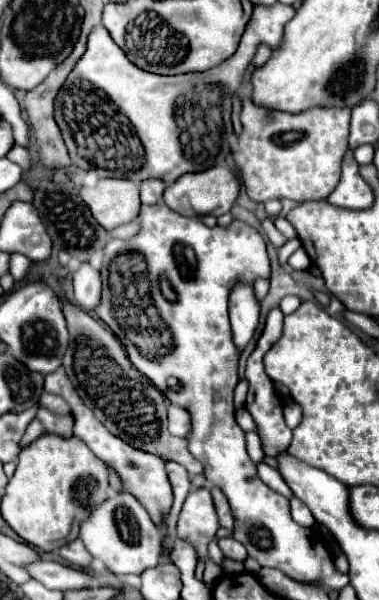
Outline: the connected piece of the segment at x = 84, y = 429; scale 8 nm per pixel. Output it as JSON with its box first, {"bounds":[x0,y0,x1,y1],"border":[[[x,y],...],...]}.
{"bounds":[45,367,173,529],"border":[[[59,367],[57,371],[45,375],[45,391],[47,393],[53,393],[53,395],[61,395],[69,407],[71,407],[71,415],[75,419],[75,425],[73,425],[73,435],[77,435],[79,439],[83,439],[87,443],[87,447],[107,465],[111,467],[125,491],[129,491],[131,495],[135,495],[141,505],[147,509],[151,521],[157,525],[157,529],[165,529],[165,519],[171,511],[171,505],[173,505],[173,493],[171,493],[171,485],[169,485],[169,479],[167,479],[167,473],[165,473],[165,461],[161,457],[155,457],[151,453],[145,453],[145,451],[139,451],[131,445],[127,445],[125,441],[121,441],[119,437],[111,435],[99,421],[97,417],[91,413],[91,409],[87,409],[87,405],[83,405],[83,401],[79,399],[79,395],[75,393],[71,381],[67,381],[67,373],[63,367]]]}

